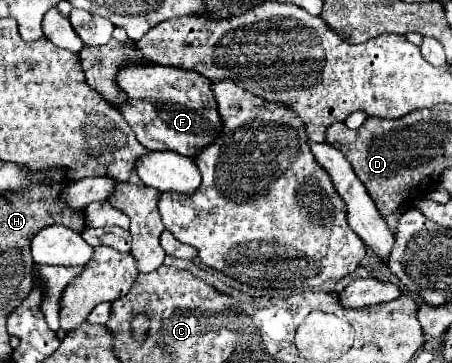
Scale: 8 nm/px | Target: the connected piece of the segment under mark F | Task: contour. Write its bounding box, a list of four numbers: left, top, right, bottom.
[115,59,221,157]

